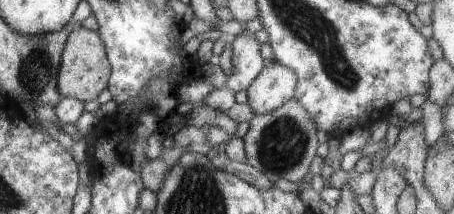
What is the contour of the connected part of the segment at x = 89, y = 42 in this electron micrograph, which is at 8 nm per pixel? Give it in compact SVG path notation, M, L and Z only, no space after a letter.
M77 25L67 40L59 61L59 72L57 75L57 90L62 97L74 98L85 104L94 101L108 87L111 74L111 65L107 53L98 32Z

